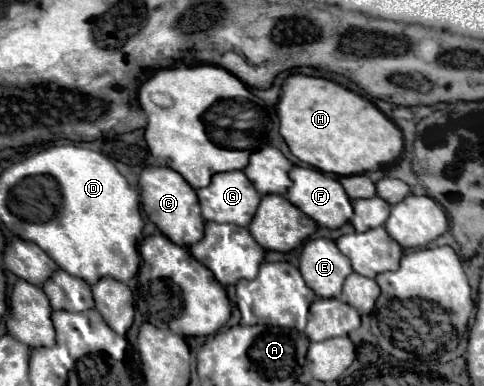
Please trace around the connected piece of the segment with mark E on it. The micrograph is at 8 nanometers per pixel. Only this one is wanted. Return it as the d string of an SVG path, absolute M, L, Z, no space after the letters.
M328 238L306 242L300 256L300 274L320 298L340 296L346 276L352 272L350 260Z

